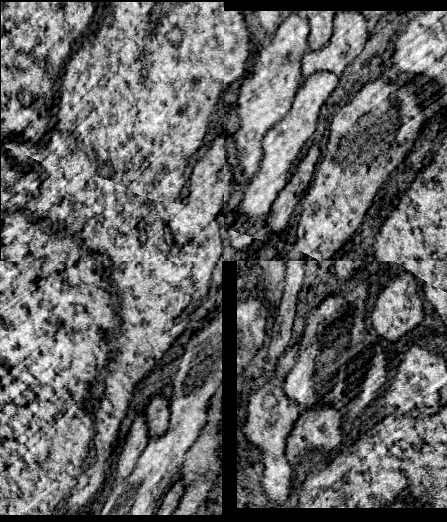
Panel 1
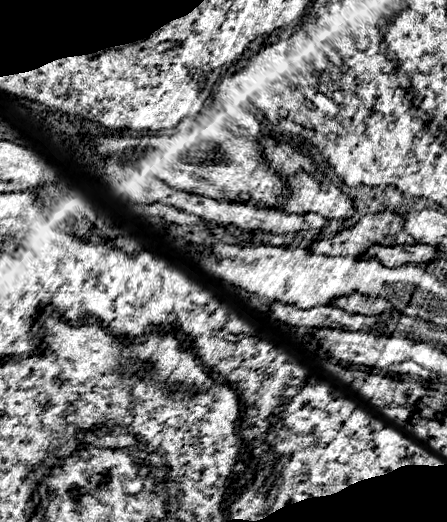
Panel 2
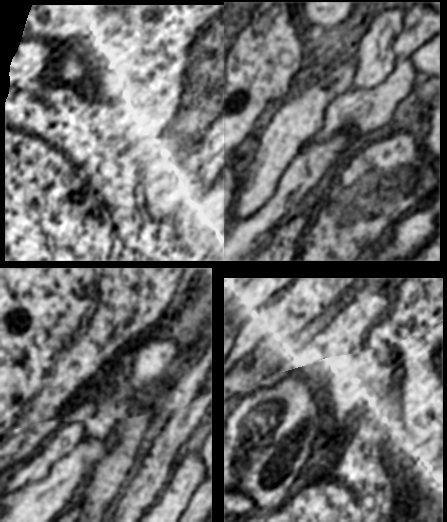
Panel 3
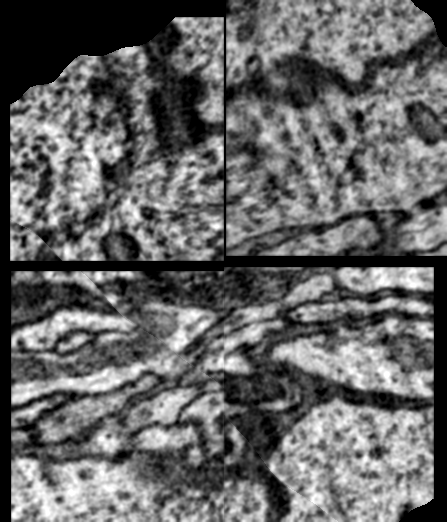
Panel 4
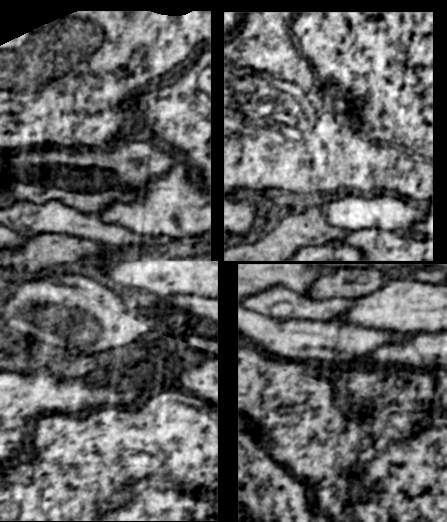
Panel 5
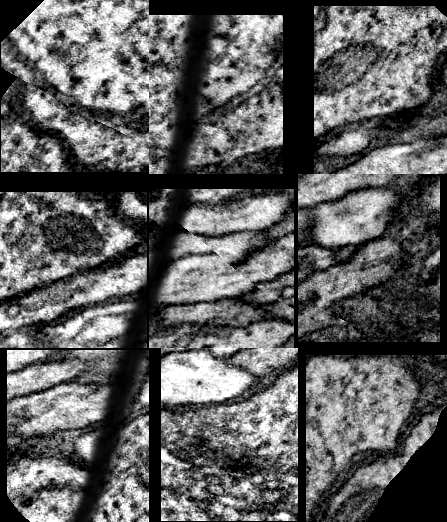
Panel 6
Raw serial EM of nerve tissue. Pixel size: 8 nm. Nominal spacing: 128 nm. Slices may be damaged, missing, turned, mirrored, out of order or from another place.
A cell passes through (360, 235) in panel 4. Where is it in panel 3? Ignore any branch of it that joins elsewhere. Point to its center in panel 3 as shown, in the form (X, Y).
(220, 208)

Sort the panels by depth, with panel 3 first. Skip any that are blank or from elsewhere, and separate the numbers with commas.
3, 1, 4, 2, 5, 6

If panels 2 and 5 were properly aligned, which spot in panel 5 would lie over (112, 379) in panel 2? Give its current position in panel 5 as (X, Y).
(145, 459)

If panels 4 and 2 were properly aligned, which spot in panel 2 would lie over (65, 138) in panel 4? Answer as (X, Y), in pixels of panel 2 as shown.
(320, 441)

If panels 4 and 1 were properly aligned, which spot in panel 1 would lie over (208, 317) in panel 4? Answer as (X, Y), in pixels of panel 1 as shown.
(266, 284)

